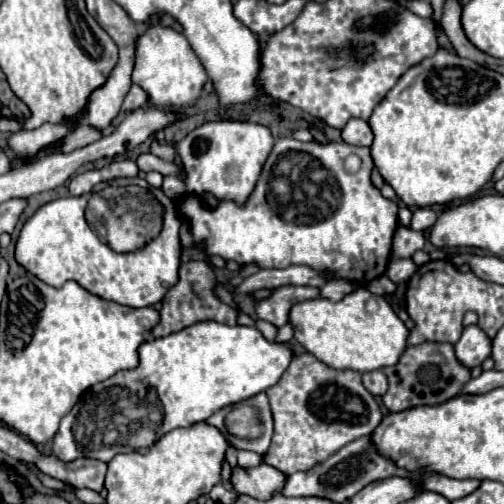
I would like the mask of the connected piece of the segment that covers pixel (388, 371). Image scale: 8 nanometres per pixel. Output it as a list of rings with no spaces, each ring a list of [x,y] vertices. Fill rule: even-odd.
[[[422,342],[420,346],[408,346],[396,366],[386,366],[382,372],[390,384],[388,392],[382,396],[382,402],[390,412],[400,412],[418,404],[446,402],[448,398],[460,394],[460,390],[472,378],[470,368],[456,358],[454,346],[448,342]]]

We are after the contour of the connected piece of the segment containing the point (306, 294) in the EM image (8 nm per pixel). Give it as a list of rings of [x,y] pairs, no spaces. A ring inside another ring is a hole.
[[[282,286],[282,288],[276,288],[268,300],[258,302],[256,312],[258,312],[258,318],[280,328],[288,322],[290,306],[302,300],[318,298],[318,296],[320,296],[320,288],[314,288],[314,286]]]

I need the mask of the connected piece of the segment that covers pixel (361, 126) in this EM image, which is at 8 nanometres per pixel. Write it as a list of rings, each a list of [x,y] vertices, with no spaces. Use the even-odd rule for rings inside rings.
[[[350,118],[342,130],[342,140],[346,144],[352,144],[352,146],[370,146],[374,136],[372,136],[372,130],[368,126],[366,120],[360,120],[360,118]]]

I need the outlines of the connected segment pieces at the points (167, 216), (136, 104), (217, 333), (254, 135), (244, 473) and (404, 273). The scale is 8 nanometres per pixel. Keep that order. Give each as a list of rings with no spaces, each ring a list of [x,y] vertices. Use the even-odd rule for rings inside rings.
[[[150,188],[164,208],[164,222],[160,234],[150,240],[144,248],[120,254],[100,242],[84,220],[84,208],[88,204],[90,194],[82,194],[56,198],[40,206],[34,216],[26,220],[16,242],[16,262],[54,288],[64,286],[66,280],[74,280],[88,292],[124,306],[142,308],[160,302],[168,288],[178,282],[182,248],[178,230],[182,222],[176,216],[175,202],[166,196],[161,188]]]
[[[132,84],[130,92],[124,98],[122,110],[136,110],[136,108],[142,108],[144,104],[148,104],[148,94],[144,94],[144,90],[140,90],[140,86]]]
[[[198,322],[164,338],[146,340],[140,344],[138,356],[140,362],[134,370],[122,370],[112,378],[98,382],[96,386],[86,390],[86,396],[82,396],[78,404],[62,418],[60,430],[54,436],[52,444],[52,452],[60,460],[70,462],[84,456],[110,462],[118,452],[123,452],[126,448],[150,448],[156,440],[168,434],[168,430],[188,428],[192,424],[204,422],[220,408],[238,404],[262,390],[268,390],[280,380],[282,372],[292,360],[288,344],[268,342],[256,328],[250,326],[226,326],[218,322]]]
[[[216,120],[204,122],[176,144],[182,168],[186,170],[186,190],[202,194],[210,190],[218,200],[234,200],[242,204],[260,176],[260,170],[272,150],[272,132],[256,122]]]
[[[260,464],[256,468],[232,468],[230,484],[238,494],[248,494],[252,498],[270,498],[272,494],[278,494],[284,486],[286,476],[278,472],[276,468],[268,464]]]
[[[404,258],[404,260],[392,260],[388,264],[388,270],[386,270],[386,276],[392,280],[392,282],[406,282],[414,272],[416,272],[416,264],[410,260],[410,258]]]

